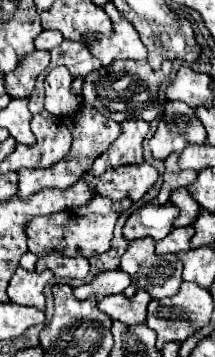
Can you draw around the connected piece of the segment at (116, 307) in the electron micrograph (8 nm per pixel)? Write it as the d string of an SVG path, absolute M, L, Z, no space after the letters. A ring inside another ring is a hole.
M138 290L134 298L126 298L124 294L104 296L102 300L98 300L98 306L112 320L118 320L124 324L142 324L148 302L150 302L150 294L146 290Z

